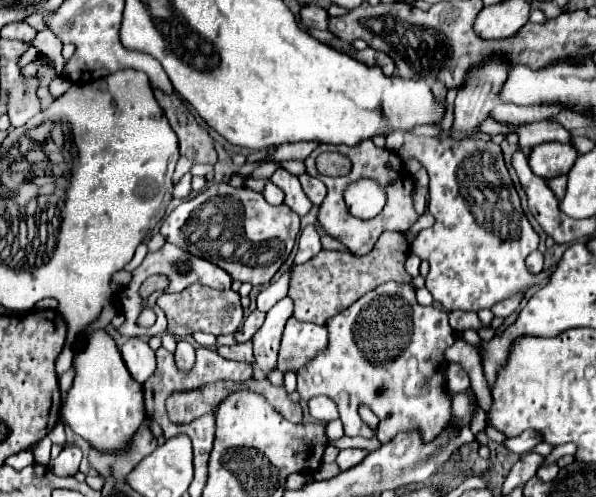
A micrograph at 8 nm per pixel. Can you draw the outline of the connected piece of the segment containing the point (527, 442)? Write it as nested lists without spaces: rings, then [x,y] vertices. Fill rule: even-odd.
[[[523,431],[521,435],[517,435],[517,437],[511,437],[511,439],[507,439],[503,445],[509,449],[509,451],[513,451],[513,453],[519,453],[519,455],[523,455],[523,453],[527,453],[527,451],[531,451],[535,445],[539,445],[543,439],[539,439],[539,433],[537,431]]]

